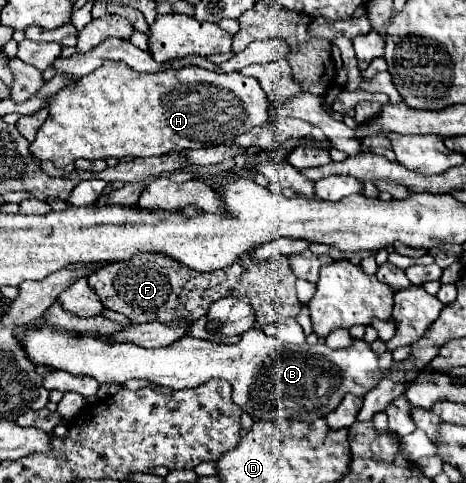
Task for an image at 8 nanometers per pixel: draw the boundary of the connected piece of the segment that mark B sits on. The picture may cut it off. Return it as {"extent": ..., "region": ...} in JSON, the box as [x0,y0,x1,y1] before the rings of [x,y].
{"extent":[21,328,403,422],"region":[[[37,328],[37,330],[27,330],[25,336],[21,338],[21,344],[27,352],[27,356],[31,356],[31,360],[37,366],[49,366],[53,370],[67,370],[71,374],[83,374],[83,376],[93,376],[95,380],[99,380],[101,384],[105,382],[127,382],[133,378],[147,378],[155,384],[161,386],[169,386],[169,388],[195,388],[201,386],[205,382],[209,382],[211,378],[219,378],[219,380],[227,380],[233,386],[233,402],[245,410],[247,414],[251,414],[255,420],[273,420],[273,418],[289,418],[289,420],[303,420],[303,422],[311,422],[315,418],[325,416],[327,412],[331,412],[331,408],[335,408],[335,404],[339,404],[339,400],[351,392],[355,396],[365,396],[369,390],[373,390],[381,378],[393,370],[399,370],[403,366],[403,362],[393,362],[391,368],[383,370],[379,366],[379,356],[369,348],[369,344],[361,338],[353,338],[351,346],[341,348],[341,350],[333,350],[327,348],[325,344],[317,344],[311,348],[305,348],[303,352],[289,352],[283,350],[279,352],[279,338],[275,336],[267,336],[263,330],[247,330],[239,336],[239,342],[215,342],[215,340],[197,340],[191,336],[183,336],[179,340],[175,340],[169,346],[163,348],[141,348],[129,342],[103,342],[99,340],[99,334],[69,334],[69,332],[59,332],[59,330],[51,330],[51,328]]]}

